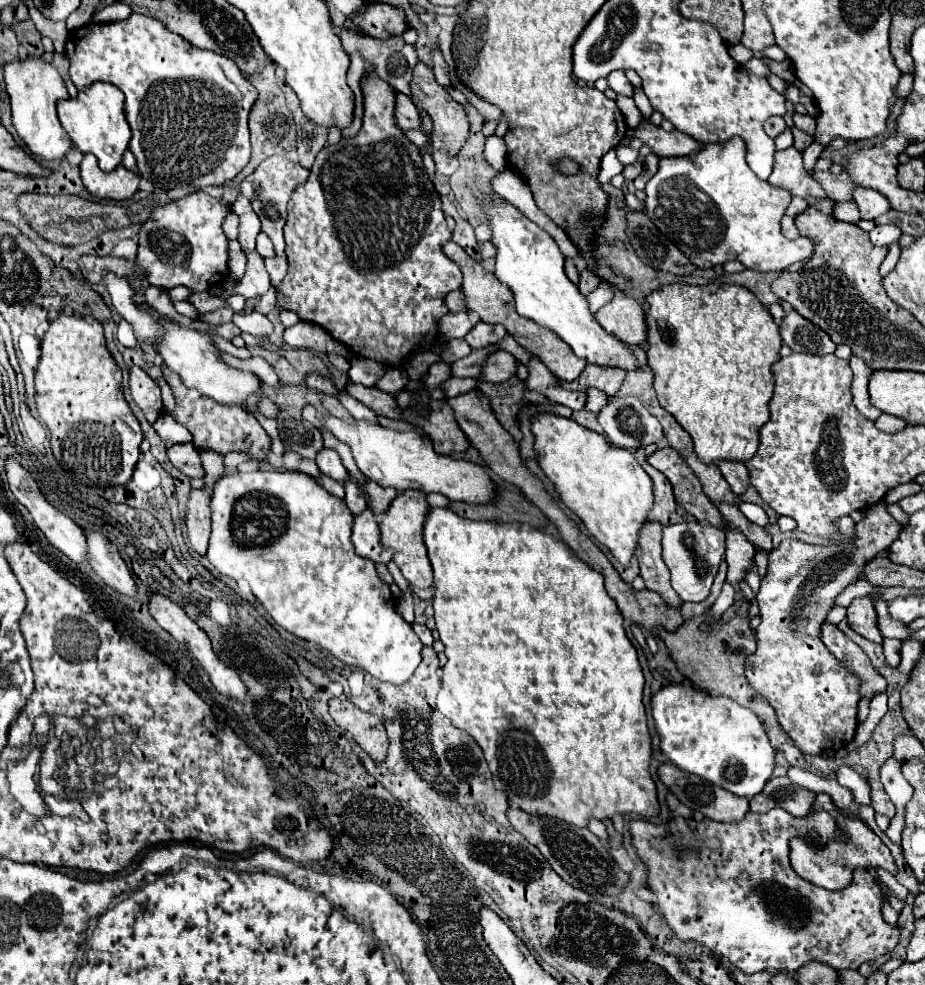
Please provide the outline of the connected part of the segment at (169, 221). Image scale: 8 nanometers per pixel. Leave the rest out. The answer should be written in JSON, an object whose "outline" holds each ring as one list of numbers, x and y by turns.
{"outline":[[196,191,172,203,156,205,148,221,142,223,140,233,138,233,136,263,146,271,148,283,162,289,172,289,176,285,182,285,190,291,208,291,210,287,218,285,228,275,228,251,226,251,228,239,220,227,226,215,228,215,228,207,224,207,220,199,208,195,206,191]]}

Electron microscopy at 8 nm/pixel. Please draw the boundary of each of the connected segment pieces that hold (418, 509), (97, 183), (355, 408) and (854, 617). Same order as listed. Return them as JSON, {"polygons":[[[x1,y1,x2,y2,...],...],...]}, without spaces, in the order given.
{"polygons":[[[402,491,392,503,390,509,380,525,382,531,382,543,390,549,394,549,394,561,402,569,402,575,410,581,410,589,424,601,430,601,434,597,434,581,432,581,432,567,428,563,426,547,424,547,424,517,428,515,430,505,426,501,424,491]],[[84,155,80,163,80,171,84,185,92,195,122,201,122,199,130,199,138,191,140,175,130,169,124,169,124,165,116,167,110,173,104,173,98,169,94,155]],[[340,391,340,403,352,413,354,419,358,419,358,421,372,421,372,423,378,423,378,415,376,415,376,413,372,413,366,405,358,403,354,397,350,397,350,395,344,393,344,391]],[[858,597,848,607,848,623,862,637,882,643,882,633,878,629,878,615,870,597]]]}

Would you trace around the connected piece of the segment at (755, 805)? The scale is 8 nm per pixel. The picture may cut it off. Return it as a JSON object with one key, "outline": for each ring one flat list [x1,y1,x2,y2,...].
{"outline":[[774,777,764,785,760,795,750,799,750,811,766,813,774,807,782,807,794,817,806,817,812,811,816,793,796,785,784,785,784,777]]}

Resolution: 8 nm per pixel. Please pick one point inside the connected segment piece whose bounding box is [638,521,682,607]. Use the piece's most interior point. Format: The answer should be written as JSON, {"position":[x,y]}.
{"position":[656,576]}

